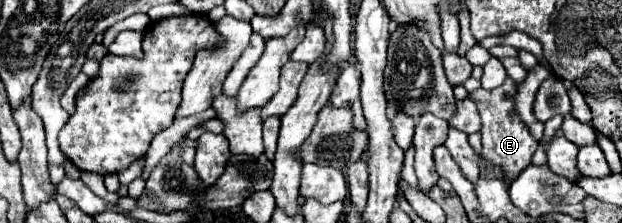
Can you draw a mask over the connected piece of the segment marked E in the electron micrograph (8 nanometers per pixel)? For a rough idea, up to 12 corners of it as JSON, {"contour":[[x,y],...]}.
{"contour":[[516,83],[468,94],[482,118],[488,166],[506,186],[538,142],[514,112]]}

